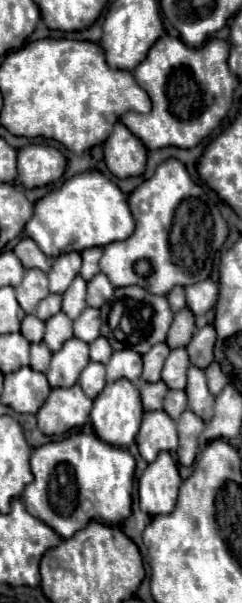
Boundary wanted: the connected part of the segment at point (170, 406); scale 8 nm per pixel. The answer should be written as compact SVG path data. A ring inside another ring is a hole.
M168 391L166 399L164 399L164 411L172 417L178 419L182 415L182 411L186 411L186 393L184 391Z

